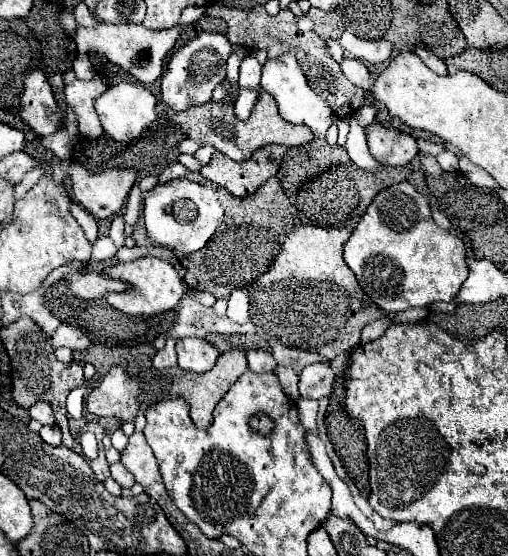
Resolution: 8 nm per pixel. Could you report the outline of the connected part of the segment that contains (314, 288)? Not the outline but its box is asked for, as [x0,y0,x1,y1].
[249,224,427,360]

